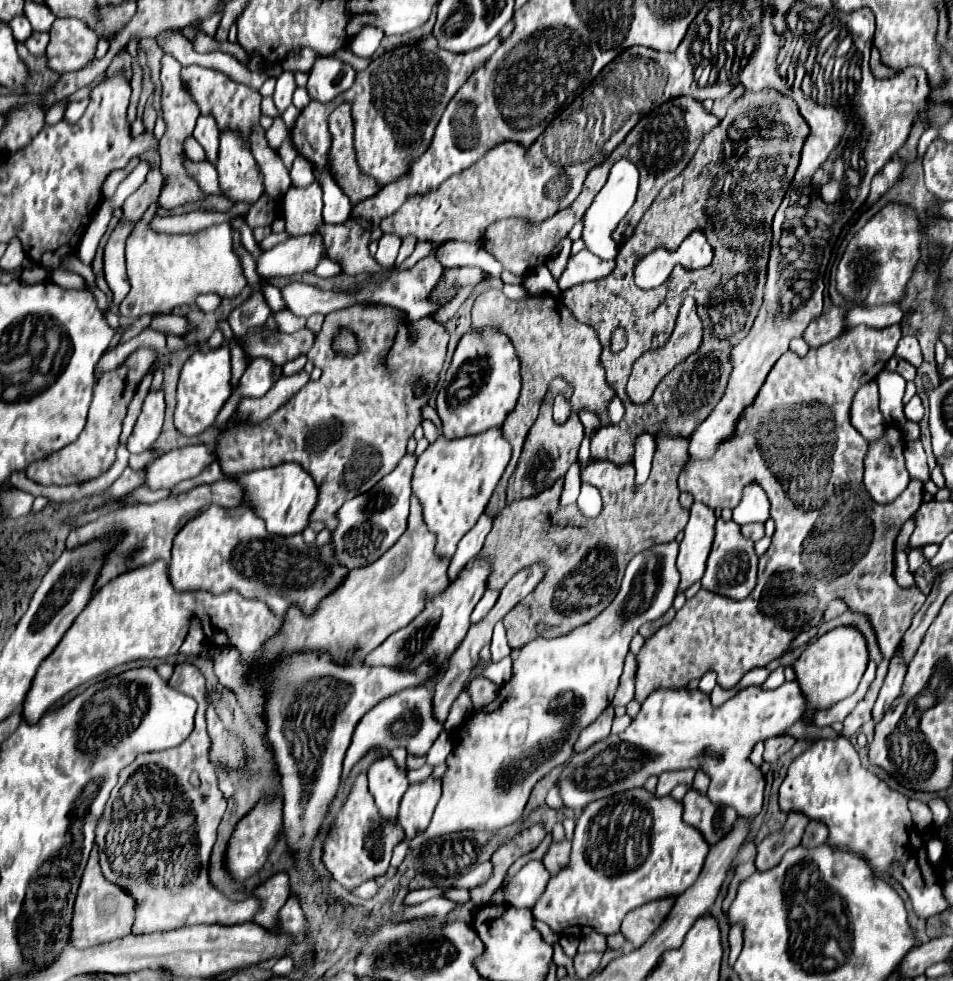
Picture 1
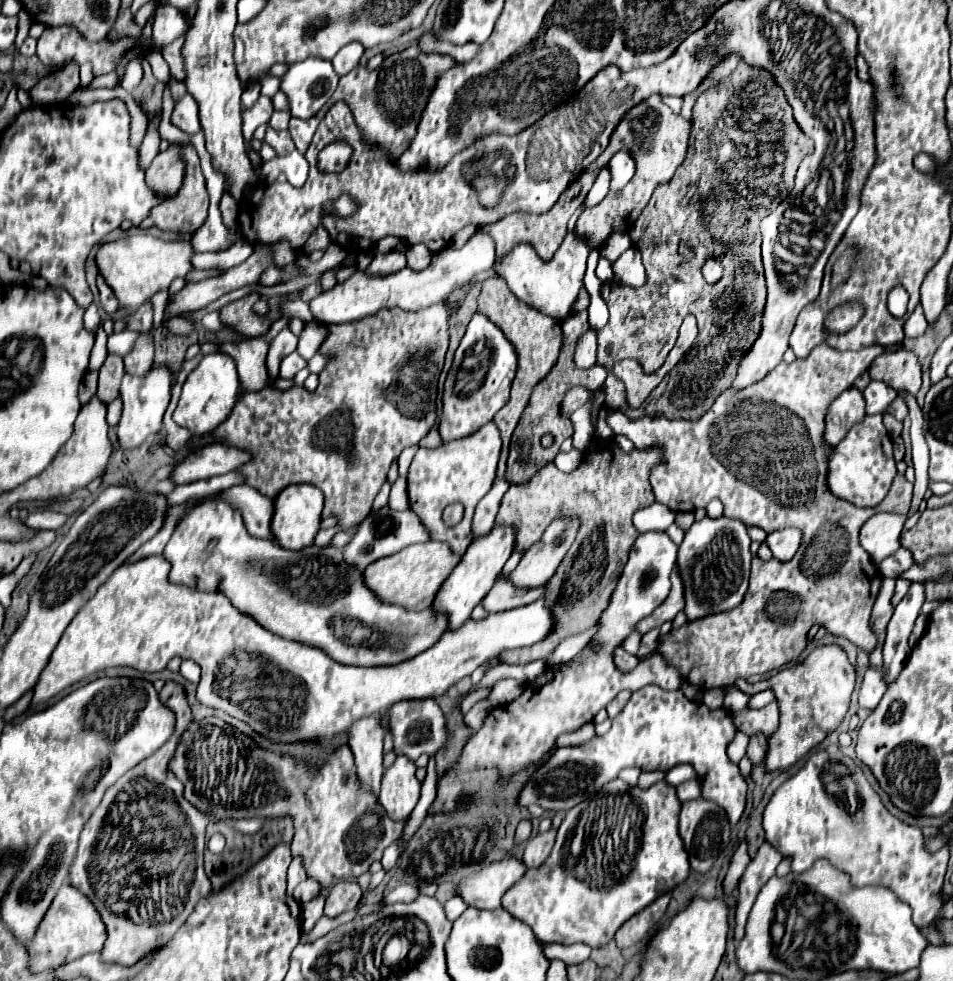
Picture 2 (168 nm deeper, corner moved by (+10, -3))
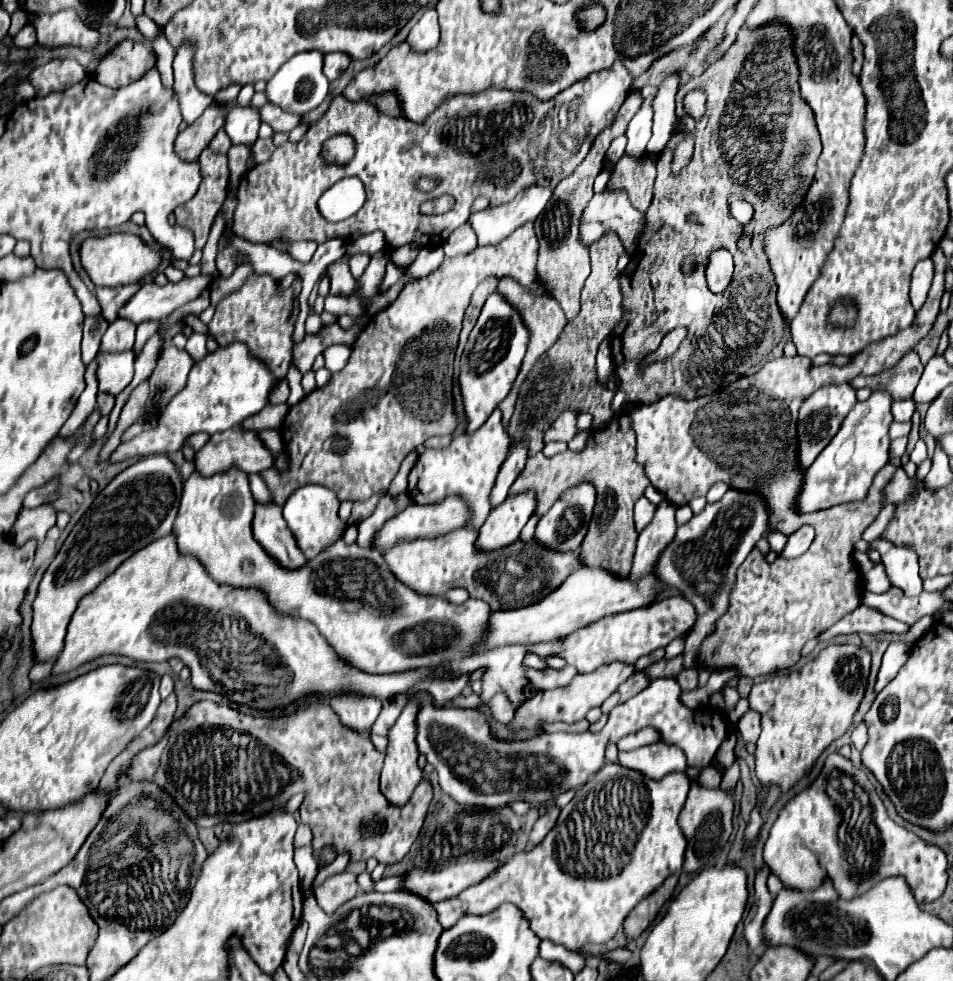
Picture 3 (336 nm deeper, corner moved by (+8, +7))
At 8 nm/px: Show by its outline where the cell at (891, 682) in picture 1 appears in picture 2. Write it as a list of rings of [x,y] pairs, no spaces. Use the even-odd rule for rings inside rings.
[[[914,582],[908,590],[908,594],[902,598],[902,602],[896,606],[894,616],[890,618],[886,626],[886,640],[882,648],[884,656],[884,680],[892,684],[896,676],[900,674],[908,654],[908,638],[914,628],[914,620],[920,614],[920,608],[924,604],[924,586],[920,582]]]

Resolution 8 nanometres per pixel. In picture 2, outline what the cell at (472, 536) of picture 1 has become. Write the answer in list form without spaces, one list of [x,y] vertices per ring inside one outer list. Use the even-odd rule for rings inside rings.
[[[496,480],[492,490],[478,502],[476,512],[474,512],[474,520],[472,520],[472,536],[474,538],[480,538],[492,530],[500,498],[508,490],[508,486],[510,484],[506,480]]]

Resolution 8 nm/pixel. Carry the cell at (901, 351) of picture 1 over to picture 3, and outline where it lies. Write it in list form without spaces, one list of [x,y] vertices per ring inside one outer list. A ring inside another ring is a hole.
[[[908,352],[896,366],[890,370],[876,374],[876,376],[856,376],[850,380],[850,386],[860,388],[886,388],[894,400],[908,400],[912,398],[916,384],[922,376],[922,362],[916,352]]]

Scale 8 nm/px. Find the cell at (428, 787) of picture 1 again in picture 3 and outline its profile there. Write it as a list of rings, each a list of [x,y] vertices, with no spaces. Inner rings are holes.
[[[412,698],[406,704],[406,708],[402,710],[400,718],[396,720],[396,724],[388,732],[386,760],[384,760],[384,768],[382,768],[382,776],[380,776],[380,790],[392,804],[406,804],[406,800],[412,796],[414,788],[422,780],[422,770],[416,764],[416,760],[418,760],[418,746],[416,746],[416,730],[418,730],[418,726],[416,726],[416,716],[418,716],[420,706],[422,706],[420,700]]]

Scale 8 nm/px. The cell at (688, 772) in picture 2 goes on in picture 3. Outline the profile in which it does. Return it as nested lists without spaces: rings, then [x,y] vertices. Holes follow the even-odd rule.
[[[666,742],[642,746],[632,752],[620,752],[618,764],[630,770],[638,770],[644,776],[650,776],[654,780],[660,780],[670,772],[684,772],[688,766],[682,750]]]

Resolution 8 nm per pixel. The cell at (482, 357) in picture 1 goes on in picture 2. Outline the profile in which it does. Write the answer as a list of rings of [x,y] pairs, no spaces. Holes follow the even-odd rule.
[[[474,314],[468,330],[454,354],[452,368],[444,382],[444,406],[440,414],[440,436],[444,442],[470,436],[486,422],[490,422],[496,412],[508,402],[510,386],[516,374],[516,352],[506,340],[502,330],[492,324],[486,316]]]

